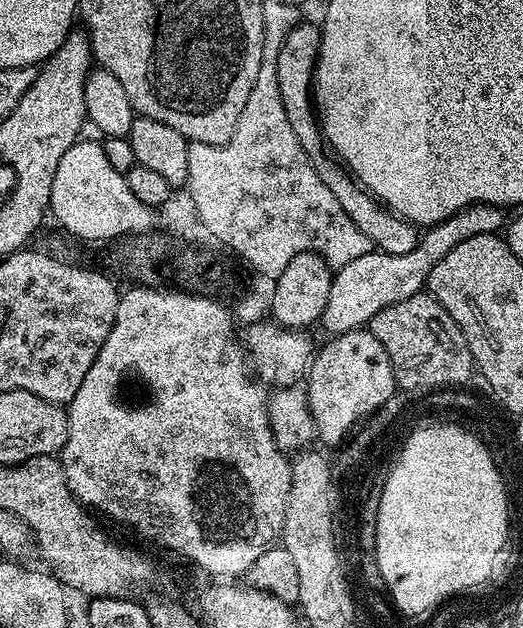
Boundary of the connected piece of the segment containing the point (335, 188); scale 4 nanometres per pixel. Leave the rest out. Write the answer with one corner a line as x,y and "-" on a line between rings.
302,20
291,32
287,32
287,40
283,40
283,48
279,48
279,96
283,96
283,109
287,112
287,120
291,120
291,128
303,144
307,156
313,161
315,172
319,172
319,180
331,188
335,200
343,204
343,212
351,216
355,228
363,232
373,241
374,247
383,254
409,254
419,245
419,230
412,222
405,221
392,210
386,210
368,190
355,181
352,174
327,149
327,143
321,133
318,115
315,113
315,102
311,91
315,86
315,71
321,56
321,28
316,21

